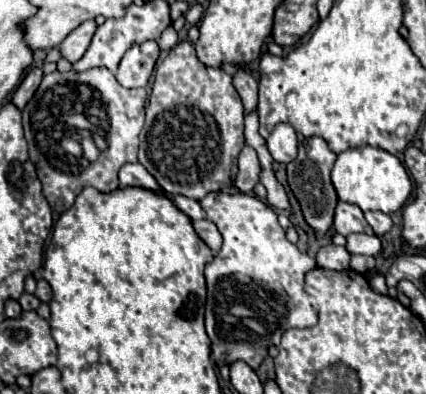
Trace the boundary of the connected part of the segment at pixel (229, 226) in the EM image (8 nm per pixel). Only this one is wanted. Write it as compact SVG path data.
M209 193L199 203L205 209L207 219L213 221L223 235L221 249L215 253L213 261L205 265L205 279L209 289L205 327L211 339L211 357L217 365L229 365L237 359L243 359L247 365L257 369L267 355L269 343L279 343L285 329L315 325L315 305L303 291L303 285L305 275L315 269L317 263L311 255L301 253L293 243L285 239L285 231L277 223L275 211L261 199L247 193Z

